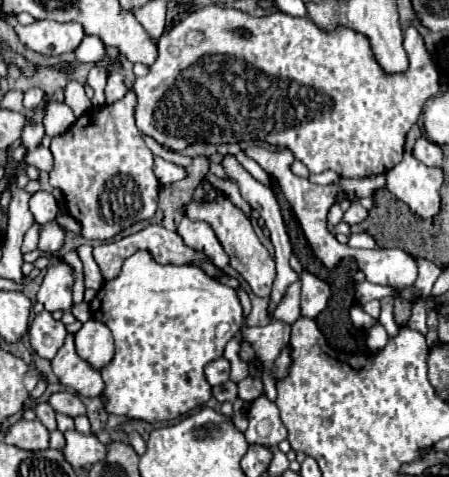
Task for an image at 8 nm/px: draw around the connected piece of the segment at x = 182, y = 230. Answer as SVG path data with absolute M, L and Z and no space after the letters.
M187 216L181 220L179 228L177 228L179 236L183 238L183 242L201 252L213 266L217 268L225 268L229 264L229 258L227 254L223 252L215 232L211 230L211 226L207 222L195 222L195 220L189 220Z

